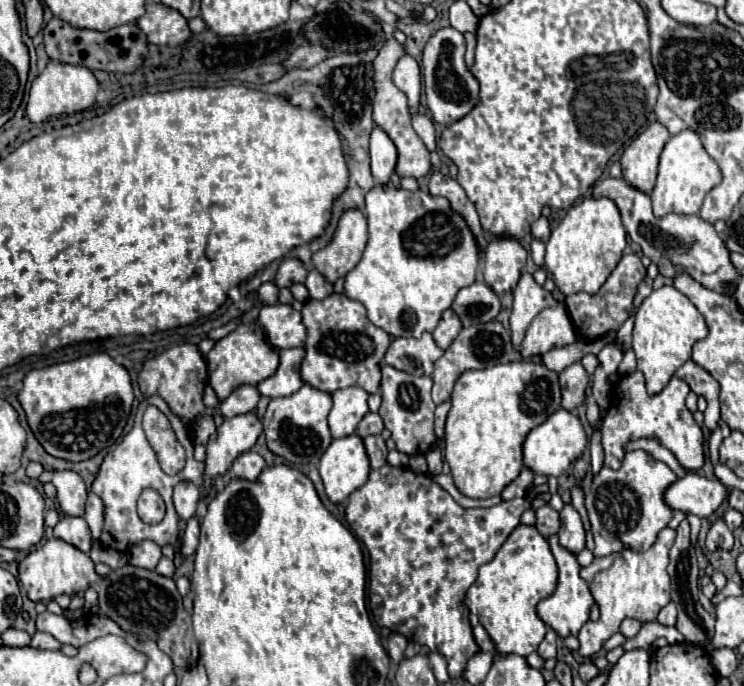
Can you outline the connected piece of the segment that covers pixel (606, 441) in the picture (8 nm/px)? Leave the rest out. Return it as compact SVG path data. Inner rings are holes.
M640 370L626 374L614 386L614 398L610 402L610 410L604 418L602 426L602 446L604 446L604 466L618 470L624 458L624 444L636 438L656 438L662 446L666 446L678 462L688 468L696 470L704 464L704 448L702 448L702 430L694 422L692 412L686 408L686 396L690 388L684 380L672 378L660 394L648 396L644 388L644 374Z

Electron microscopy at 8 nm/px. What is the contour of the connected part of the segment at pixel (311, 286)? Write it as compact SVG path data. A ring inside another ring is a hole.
M310 268L308 272L308 278L306 278L306 288L310 292L310 298L316 298L316 300L322 300L330 294L334 294L334 284L328 282L316 268Z

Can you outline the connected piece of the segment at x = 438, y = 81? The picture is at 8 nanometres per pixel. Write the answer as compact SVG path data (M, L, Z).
M454 28L438 30L424 48L424 80L426 80L426 102L434 116L434 122L450 124L466 116L478 102L478 82L466 70L464 64L466 42L464 36Z

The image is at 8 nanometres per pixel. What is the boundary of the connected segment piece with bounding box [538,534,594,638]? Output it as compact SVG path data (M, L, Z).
M552 534L548 536L548 544L550 544L550 550L556 558L556 564L558 564L558 586L554 590L552 596L544 598L540 604L538 604L538 616L544 620L546 626L550 626L552 630L556 630L562 638L564 636L576 636L578 630L582 628L582 624L588 620L590 616L590 606L594 604L594 598L590 594L590 588L588 584L580 578L580 566L576 562L576 556L572 552L566 552L566 548L562 548L558 544L558 536Z

